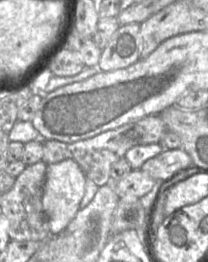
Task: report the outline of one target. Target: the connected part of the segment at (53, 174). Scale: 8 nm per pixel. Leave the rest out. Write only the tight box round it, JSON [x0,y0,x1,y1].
[42,159,86,236]

